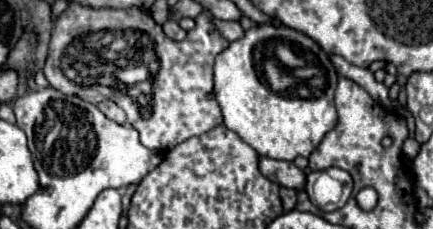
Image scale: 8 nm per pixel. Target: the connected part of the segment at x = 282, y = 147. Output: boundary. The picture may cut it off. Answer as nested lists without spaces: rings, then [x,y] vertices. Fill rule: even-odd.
[[[262,23],[262,25],[254,25],[248,31],[244,31],[244,37],[238,41],[232,41],[218,57],[214,63],[214,87],[212,87],[212,97],[218,101],[220,109],[222,109],[222,117],[224,117],[224,125],[228,129],[232,129],[242,141],[246,141],[252,149],[256,149],[258,155],[262,157],[272,157],[272,159],[282,159],[282,161],[294,161],[298,155],[308,157],[318,143],[322,141],[322,137],[336,125],[336,107],[334,107],[334,89],[336,89],[336,81],[338,75],[329,58],[321,47],[311,38],[301,32],[302,37],[306,37],[306,43],[302,45],[300,41],[296,41],[296,37],[292,37],[292,29],[285,25],[274,25],[274,23]],[[280,37],[290,39],[290,42],[300,44],[304,49],[314,53],[322,62],[322,66],[326,71],[328,81],[326,81],[326,89],[322,89],[322,95],[318,97],[310,97],[310,99],[302,99],[302,97],[278,97],[278,93],[274,93],[272,89],[266,89],[266,85],[262,85],[258,81],[258,77],[254,77],[254,65],[250,65],[250,49],[254,49],[254,45],[258,41],[273,39]]]

